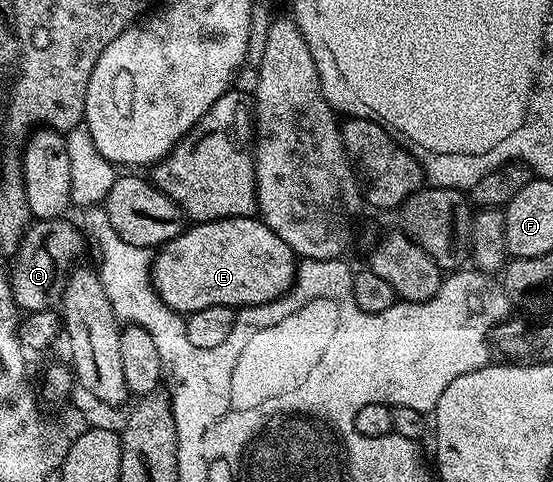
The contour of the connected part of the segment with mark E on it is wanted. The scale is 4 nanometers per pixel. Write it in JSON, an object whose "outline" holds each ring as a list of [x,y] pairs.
{"outline":[[[253,217],[250,219],[215,219],[209,223],[196,223],[189,226],[178,237],[174,237],[169,243],[165,243],[163,247],[155,252],[150,268],[152,277],[152,288],[156,290],[156,296],[172,311],[178,311],[181,315],[187,317],[193,315],[198,309],[210,309],[210,305],[222,305],[233,309],[243,309],[246,307],[257,307],[263,303],[269,303],[275,299],[279,299],[281,295],[288,294],[292,289],[293,282],[296,277],[296,269],[298,266],[297,256],[292,254],[290,245],[286,245],[286,241],[282,241],[282,237],[278,237],[278,233],[274,233],[274,229],[270,229],[264,224],[263,219]]]}

